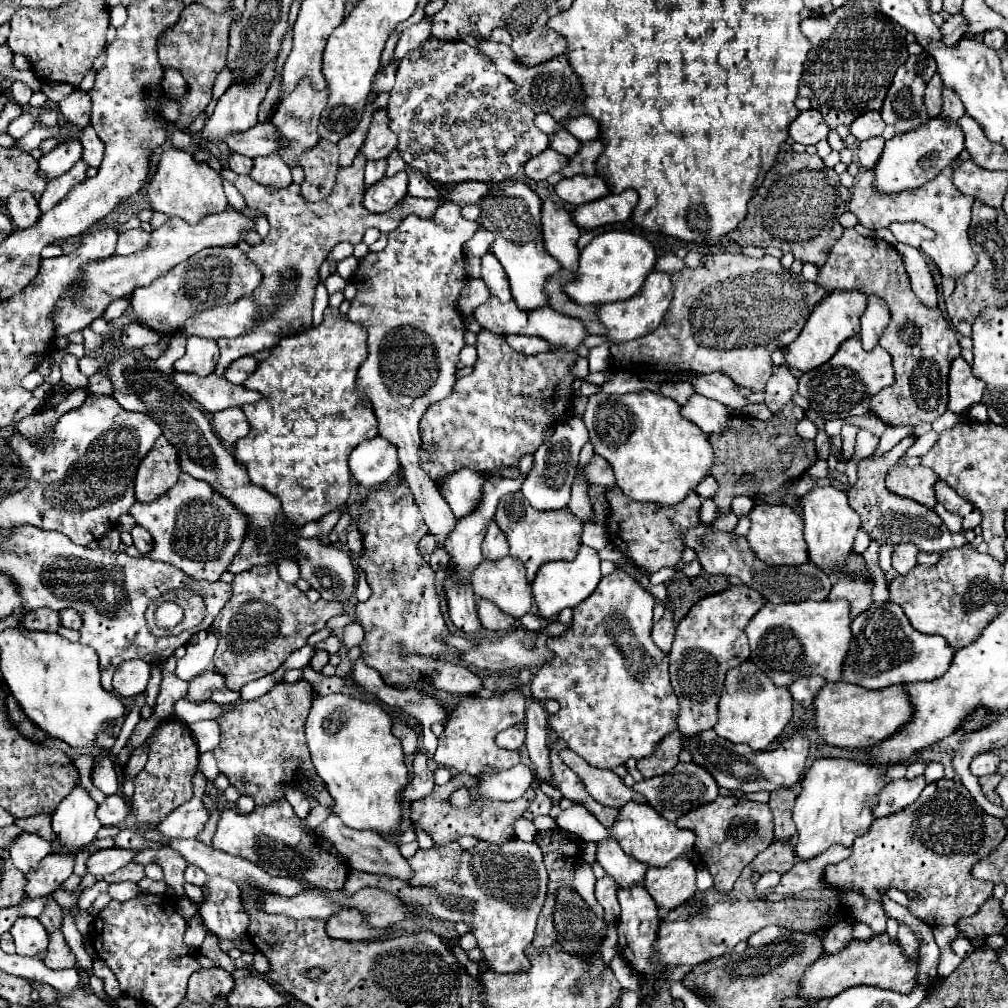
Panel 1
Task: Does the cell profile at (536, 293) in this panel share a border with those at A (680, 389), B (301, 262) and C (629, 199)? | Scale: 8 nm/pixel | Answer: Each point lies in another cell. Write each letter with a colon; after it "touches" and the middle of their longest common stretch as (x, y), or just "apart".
A: apart
B: touches (486, 195)
C: apart

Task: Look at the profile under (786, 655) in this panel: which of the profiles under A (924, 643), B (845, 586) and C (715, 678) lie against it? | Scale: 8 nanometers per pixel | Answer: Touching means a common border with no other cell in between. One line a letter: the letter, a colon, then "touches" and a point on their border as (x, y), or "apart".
A: touches (848, 649)
B: touches (845, 601)
C: touches (746, 627)

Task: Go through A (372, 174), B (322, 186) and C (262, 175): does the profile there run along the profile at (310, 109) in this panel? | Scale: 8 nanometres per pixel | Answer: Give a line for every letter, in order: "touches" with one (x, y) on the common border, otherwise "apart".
A: apart
B: touches (307, 150)
C: touches (282, 161)

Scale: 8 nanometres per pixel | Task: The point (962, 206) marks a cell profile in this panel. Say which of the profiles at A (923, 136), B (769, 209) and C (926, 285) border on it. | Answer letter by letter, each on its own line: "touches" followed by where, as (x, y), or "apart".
A: touches (907, 188)
B: touches (849, 200)
C: touches (923, 252)

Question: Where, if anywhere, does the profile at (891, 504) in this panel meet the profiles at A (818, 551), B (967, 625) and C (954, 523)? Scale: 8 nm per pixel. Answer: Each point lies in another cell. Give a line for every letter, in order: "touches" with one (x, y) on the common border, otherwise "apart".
A: touches (857, 513)
B: touches (954, 548)
C: touches (944, 523)

